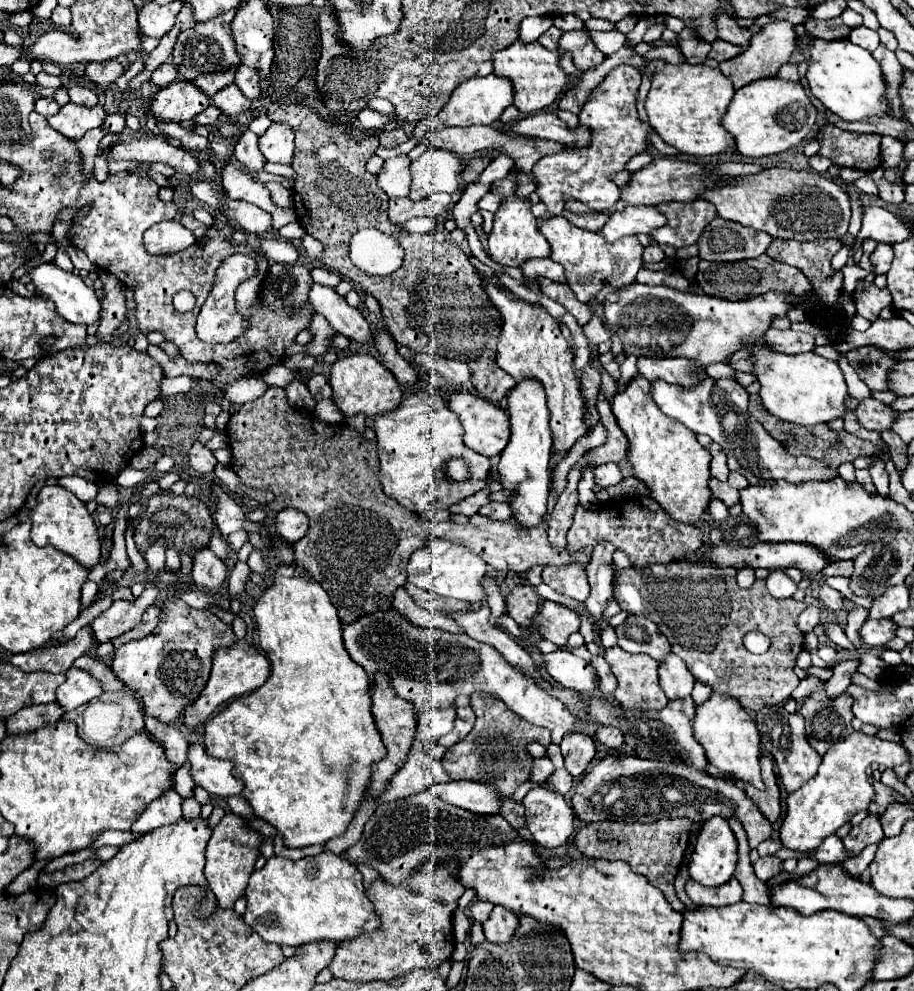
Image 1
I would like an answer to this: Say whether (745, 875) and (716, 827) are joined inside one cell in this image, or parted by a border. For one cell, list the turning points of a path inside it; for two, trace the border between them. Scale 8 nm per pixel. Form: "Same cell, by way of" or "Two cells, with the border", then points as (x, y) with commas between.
Two cells, with the border (725, 818), (725, 820), (728, 822), (728, 825), (733, 829), (734, 835), (736, 836), (736, 841), (738, 842), (738, 862), (736, 865), (734, 877)

